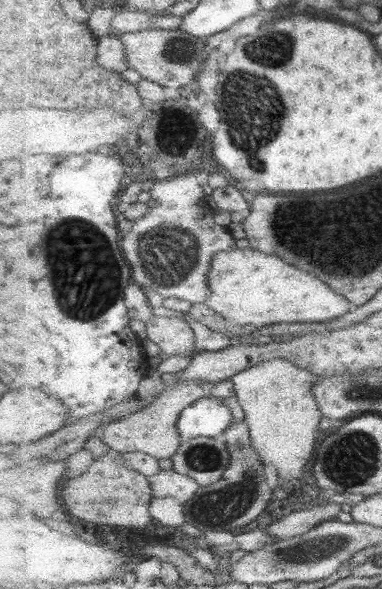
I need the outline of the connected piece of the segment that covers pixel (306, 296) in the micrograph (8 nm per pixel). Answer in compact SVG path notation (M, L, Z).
M251 247L231 253L216 253L209 270L211 295L205 305L221 314L233 327L279 325L283 323L322 323L341 318L353 310L345 296L311 273L287 265L283 259L265 255Z

